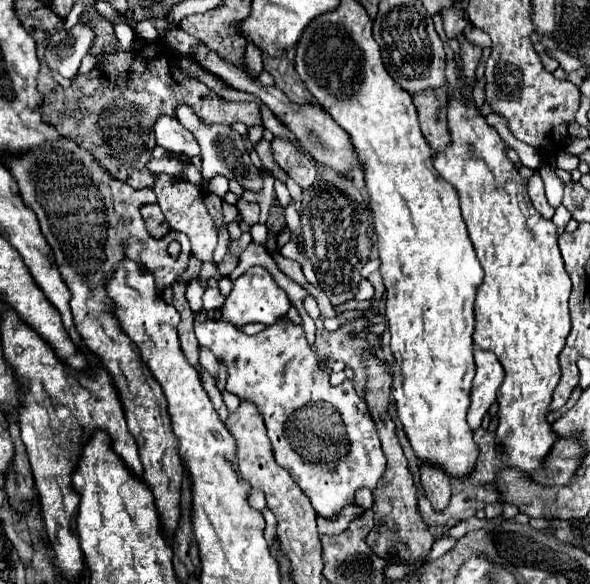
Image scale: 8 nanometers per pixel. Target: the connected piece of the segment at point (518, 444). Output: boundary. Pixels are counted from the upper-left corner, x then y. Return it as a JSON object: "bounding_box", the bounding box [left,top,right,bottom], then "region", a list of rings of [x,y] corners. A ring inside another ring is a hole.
{"bounding_box":[433,35,571,473],"region":[[[457,35],[457,41],[461,49],[461,75],[447,107],[451,141],[447,149],[435,153],[433,165],[457,189],[469,237],[485,271],[475,297],[473,341],[481,349],[495,353],[505,367],[505,381],[497,393],[497,443],[505,453],[501,461],[523,473],[533,473],[557,441],[545,417],[553,389],[561,377],[559,353],[571,329],[567,309],[571,279],[557,247],[555,223],[537,213],[527,195],[525,181],[507,157],[507,145],[479,113],[471,97],[483,47],[469,43],[465,35]],[[463,89],[469,91],[467,99],[463,97]]]}

